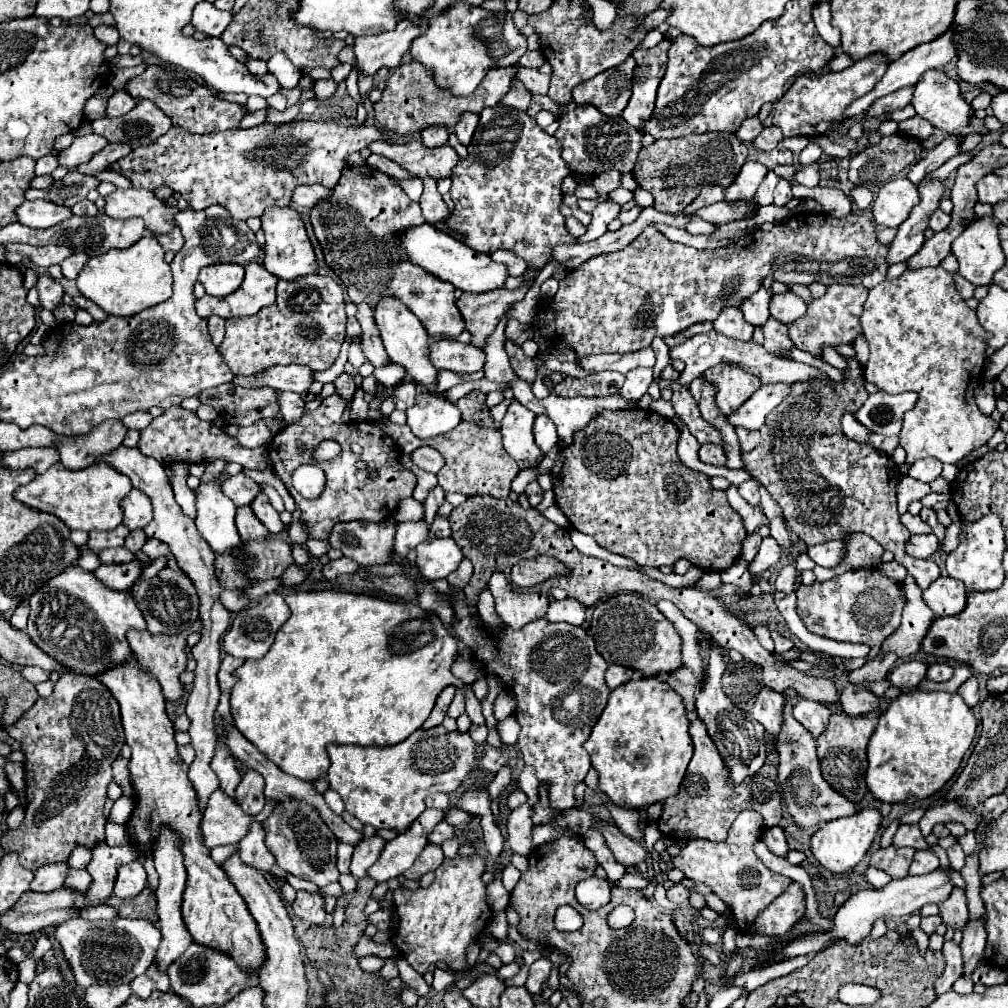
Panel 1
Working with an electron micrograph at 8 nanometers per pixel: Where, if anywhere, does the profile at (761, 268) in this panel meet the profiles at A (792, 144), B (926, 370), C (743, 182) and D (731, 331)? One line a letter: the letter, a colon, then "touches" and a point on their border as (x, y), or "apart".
A: apart
B: touches (878, 283)
C: apart
D: touches (722, 309)

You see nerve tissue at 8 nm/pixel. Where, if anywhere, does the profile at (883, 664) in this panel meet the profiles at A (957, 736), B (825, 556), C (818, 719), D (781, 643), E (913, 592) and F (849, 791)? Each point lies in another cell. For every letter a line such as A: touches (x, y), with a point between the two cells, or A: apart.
A: apart
B: apart
C: apart
D: apart
E: touches (890, 651)
F: apart

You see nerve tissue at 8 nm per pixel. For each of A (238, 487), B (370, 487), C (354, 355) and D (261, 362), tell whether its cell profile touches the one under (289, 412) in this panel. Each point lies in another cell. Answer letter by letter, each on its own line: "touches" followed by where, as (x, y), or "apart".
A: apart
B: touches (297, 420)
C: apart
D: apart

